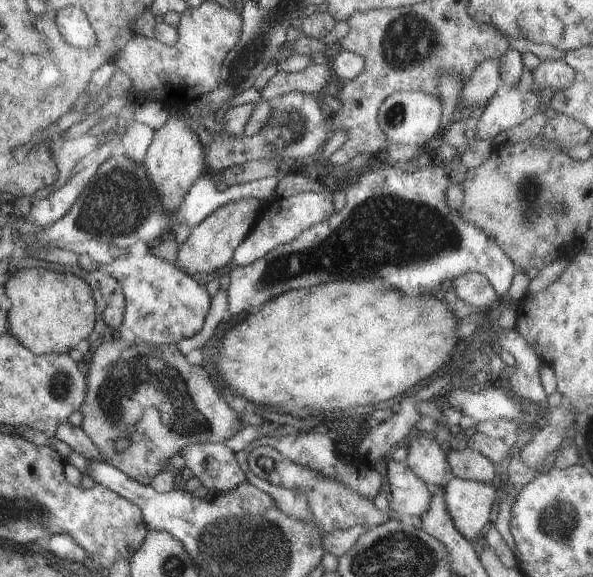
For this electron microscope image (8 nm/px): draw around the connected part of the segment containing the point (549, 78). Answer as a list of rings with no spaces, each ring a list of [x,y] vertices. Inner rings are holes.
[[[558,59],[540,60],[531,70],[534,88],[552,88],[555,92],[567,89],[574,80],[574,71],[564,61]]]

